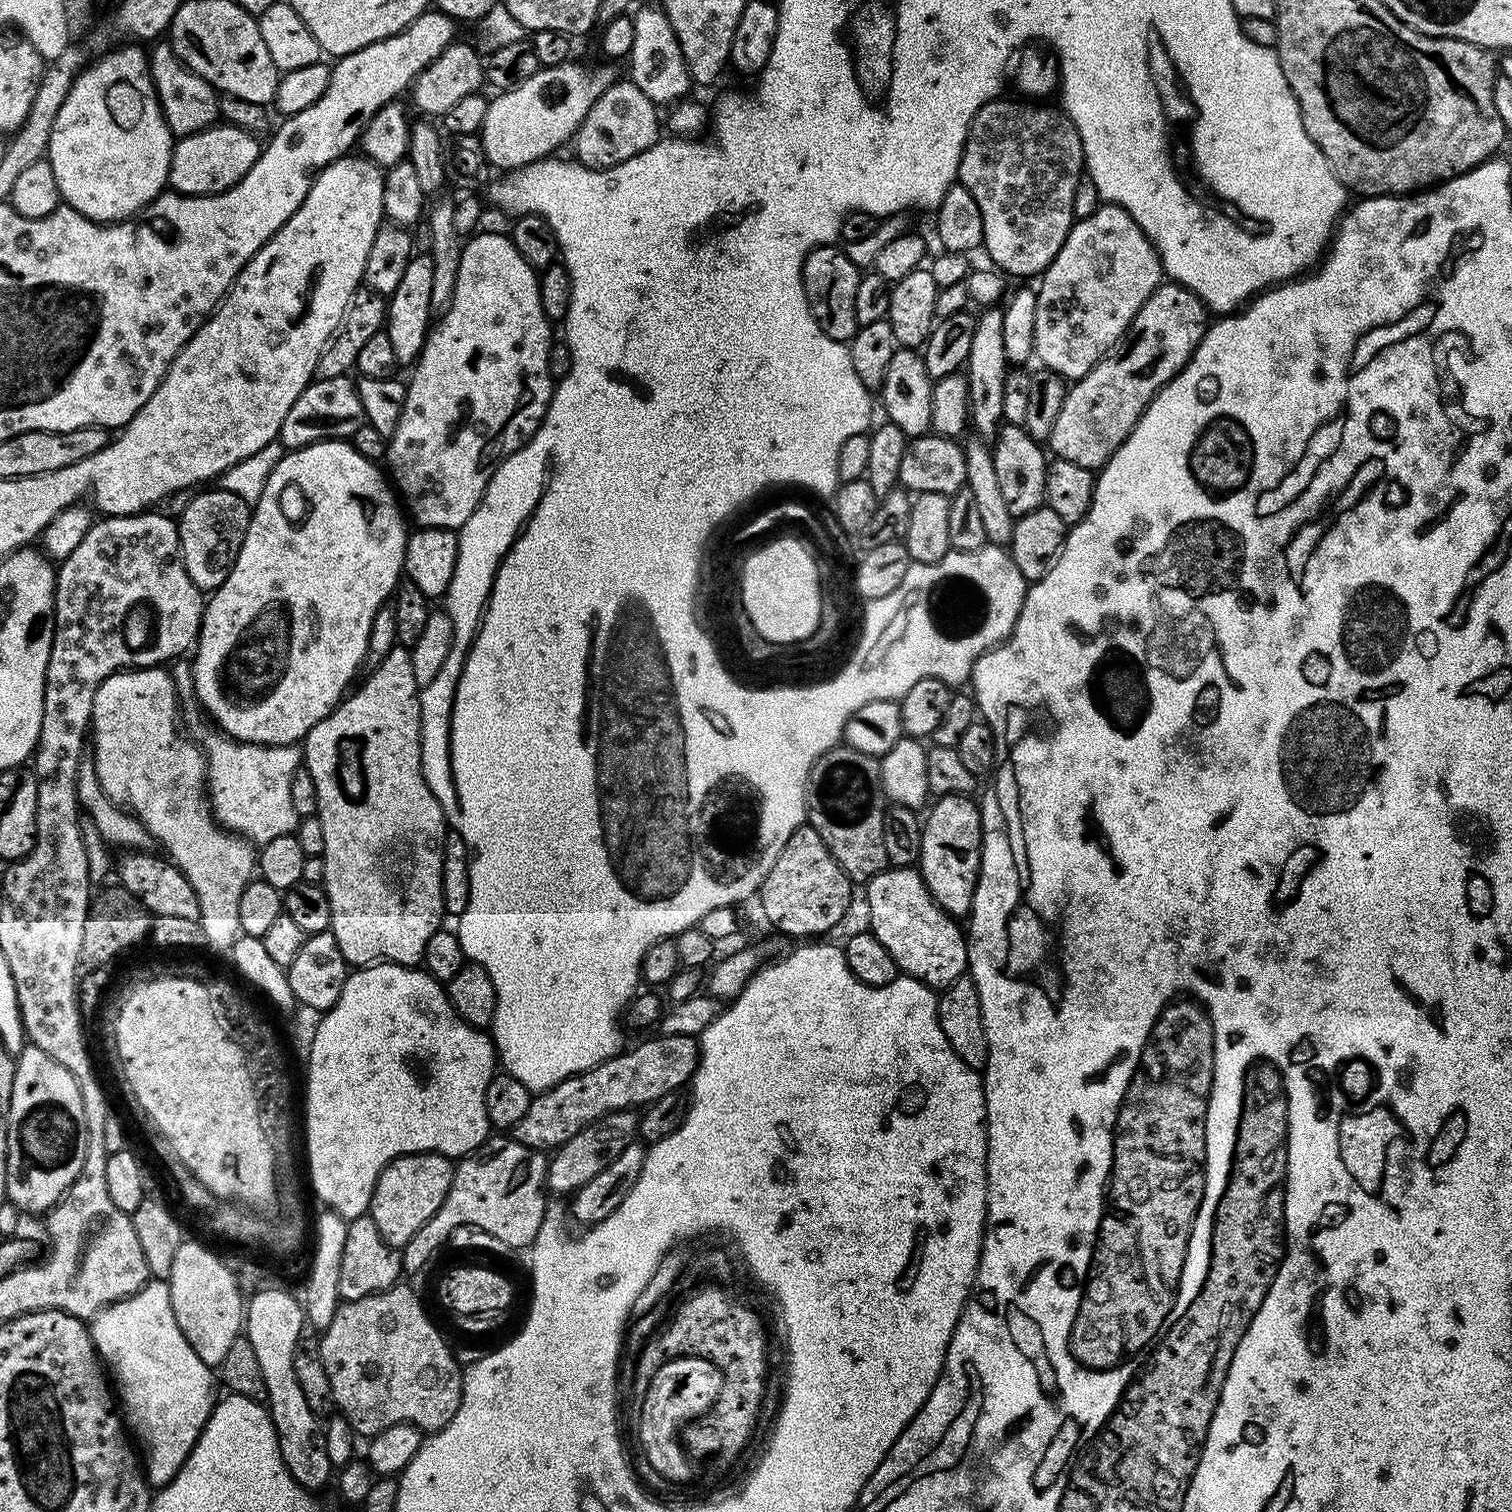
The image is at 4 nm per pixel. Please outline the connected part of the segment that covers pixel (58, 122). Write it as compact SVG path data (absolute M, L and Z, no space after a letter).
M125 43L97 55L100 57L93 64L91 61L81 68L66 94L66 102L62 102L62 110L58 110L58 118L54 118L54 130L50 134L46 159L58 181L61 201L97 224L135 217L168 184L174 137L156 101L148 56L140 48L143 47Z

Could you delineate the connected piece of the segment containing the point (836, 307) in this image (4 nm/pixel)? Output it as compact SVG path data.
M823 244L808 254L802 282L806 290L808 305L818 326L830 338L841 342L851 342L860 328L858 318L854 314L854 297L858 294L858 282L862 275L861 269L850 262L847 251L843 247Z

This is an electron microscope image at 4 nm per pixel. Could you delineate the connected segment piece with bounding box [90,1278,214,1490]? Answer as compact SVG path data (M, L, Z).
M155 1278L149 1279L148 1283L145 1284L143 1288L136 1291L133 1296L128 1296L124 1300L118 1300L116 1303L110 1304L107 1308L104 1308L102 1311L96 1313L90 1321L90 1331L92 1334L92 1342L95 1344L97 1352L100 1353L101 1361L103 1361L103 1363L110 1369L114 1380L114 1375L116 1375L117 1381L115 1380L115 1383L118 1385L118 1388L118 1383L120 1383L121 1392L119 1388L118 1400L122 1405L123 1419L130 1425L134 1436L134 1431L136 1431L137 1437L135 1436L135 1439L138 1441L138 1444L138 1439L140 1439L141 1444L139 1444L139 1447L141 1449L144 1447L145 1450L148 1451L148 1460L146 1456L146 1475L148 1477L149 1485L156 1490L162 1489L176 1477L178 1470L182 1470L182 1466L186 1462L186 1458L190 1454L190 1450L198 1442L200 1432L204 1429L206 1422L210 1418L210 1414L212 1413L214 1407L214 1399L212 1400L212 1380L214 1384L213 1369L209 1367L209 1365L204 1364L202 1362L202 1358L198 1358L198 1354L194 1354L194 1350L190 1346L190 1342L186 1342L186 1338L182 1334L182 1330L174 1318L174 1310L172 1309L172 1303L170 1302L170 1290L168 1289L167 1283L162 1280L157 1280Z

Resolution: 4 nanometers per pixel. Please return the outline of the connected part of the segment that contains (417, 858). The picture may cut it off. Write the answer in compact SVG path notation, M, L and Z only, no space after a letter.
M403 646L392 648L379 664L371 669L372 673L364 680L364 685L337 704L336 708L318 726L314 726L305 734L302 741L302 764L307 768L310 778L314 778L314 790L318 790L317 813L322 822L322 838L324 839L324 882L323 888L330 898L330 931L338 938L338 950L342 950L342 958L350 966L367 966L377 962L416 966L424 959L426 942L430 942L430 934L441 931L440 919L445 919L444 899L442 898L442 862L444 861L444 838L446 821L444 811L438 798L430 790L424 777L422 766L422 746L420 745L420 694L422 689L414 682L414 662L412 653Z

